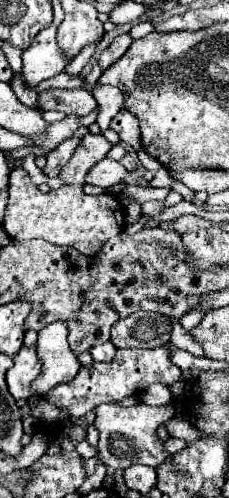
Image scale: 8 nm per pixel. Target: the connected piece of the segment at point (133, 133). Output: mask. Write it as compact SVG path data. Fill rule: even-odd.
M120 111L120 113L112 119L110 129L112 129L112 131L116 131L116 133L118 133L118 137L120 137L124 143L132 145L136 151L140 151L140 149L142 149L138 121L136 121L136 117L132 117L132 113L128 113L128 111Z

